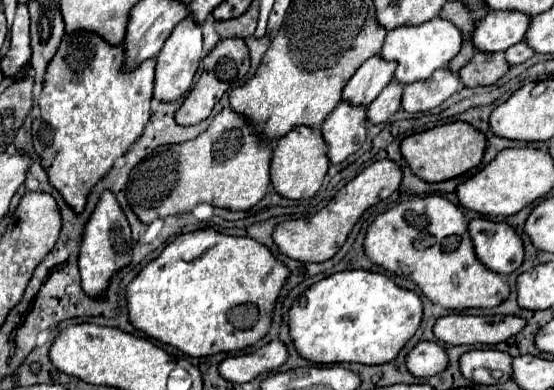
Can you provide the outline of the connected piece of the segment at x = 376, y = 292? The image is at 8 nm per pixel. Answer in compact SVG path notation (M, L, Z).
M352 269L334 273L310 289L290 309L290 335L298 353L312 363L382 365L394 361L422 323L420 295L398 287L388 275Z

